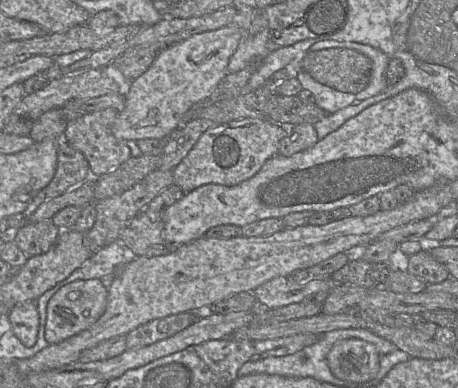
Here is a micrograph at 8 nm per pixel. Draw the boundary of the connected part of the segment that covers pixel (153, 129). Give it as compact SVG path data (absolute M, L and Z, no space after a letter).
M234 24L195 34L184 41L162 49L145 73L130 81L124 90L125 106L112 125L119 140L164 140L177 128L182 116L196 103L209 99L219 82L228 74L228 64L241 40L241 29Z

